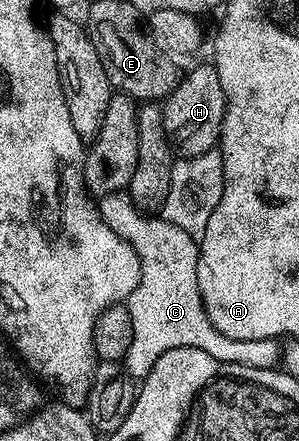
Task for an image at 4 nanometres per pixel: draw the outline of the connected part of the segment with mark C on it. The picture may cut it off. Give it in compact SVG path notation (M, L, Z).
M127 191L101 197L98 202L100 217L118 238L122 238L138 254L140 259L140 281L127 298L127 306L130 310L130 322L134 326L134 338L130 342L130 350L124 355L123 365L129 376L143 378L150 374L154 362L166 350L174 350L178 346L190 346L194 350L206 350L210 358L227 364L238 366L250 366L251 368L276 368L282 360L282 344L279 339L274 340L239 340L238 338L226 338L222 330L210 322L210 318L204 309L204 299L198 290L198 258L200 246L197 237L186 234L178 226L164 220L163 215L149 214L147 211L137 208Z

